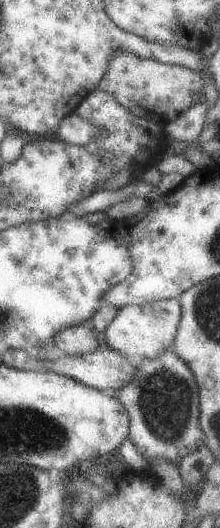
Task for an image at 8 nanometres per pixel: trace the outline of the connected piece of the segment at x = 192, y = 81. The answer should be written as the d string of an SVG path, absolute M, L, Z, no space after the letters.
M115 49L107 63L105 75L97 83L97 89L111 93L115 103L127 109L127 113L154 119L164 125L175 121L181 113L185 113L185 110L191 105L195 105L194 93L203 94L203 81L201 71L197 72L180 65L140 58L133 53Z

